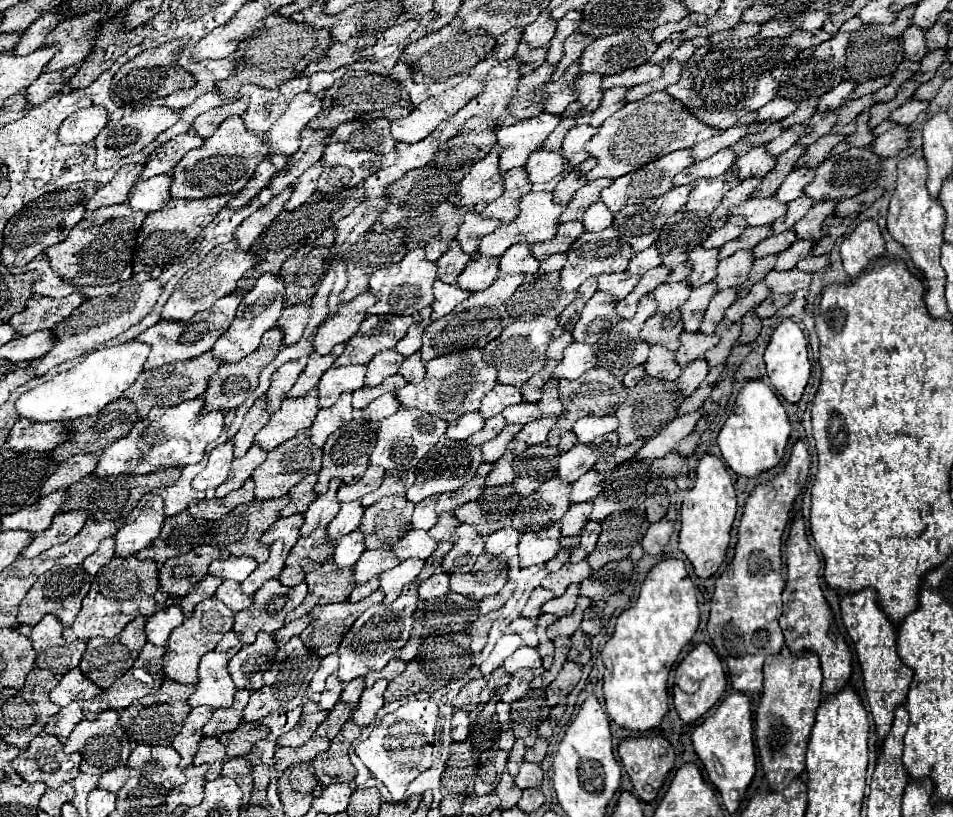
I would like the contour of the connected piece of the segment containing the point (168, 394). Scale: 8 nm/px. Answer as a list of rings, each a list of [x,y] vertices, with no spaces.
[[[204,353],[196,359],[188,359],[188,361],[176,361],[170,365],[160,367],[160,375],[154,375],[154,385],[130,385],[130,389],[124,391],[124,399],[132,401],[140,413],[140,419],[144,419],[148,415],[148,411],[152,407],[172,407],[178,405],[182,401],[188,399],[196,399],[204,393],[208,377],[220,367],[218,361],[212,359],[212,353]]]

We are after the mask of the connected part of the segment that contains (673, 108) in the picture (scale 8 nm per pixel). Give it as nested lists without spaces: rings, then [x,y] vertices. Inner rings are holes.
[[[664,91],[652,93],[644,99],[626,103],[622,109],[612,113],[612,117],[608,117],[600,125],[598,133],[584,147],[586,153],[596,159],[596,167],[586,173],[586,179],[592,181],[592,179],[600,179],[600,177],[606,177],[606,179],[622,177],[630,171],[640,169],[642,165],[646,165],[654,159],[660,159],[672,151],[688,149],[694,143],[706,141],[718,133],[720,133],[718,129],[712,129],[712,127],[700,123],[696,117],[692,117],[684,109],[684,105],[670,99]]]

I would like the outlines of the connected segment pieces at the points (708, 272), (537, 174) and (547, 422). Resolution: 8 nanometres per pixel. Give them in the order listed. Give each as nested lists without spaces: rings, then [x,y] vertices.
[[[696,247],[692,253],[688,253],[686,261],[692,271],[686,277],[686,283],[690,287],[700,287],[704,283],[710,283],[716,277],[716,265],[718,265],[718,249],[702,249]]]
[[[536,151],[532,157],[528,157],[528,163],[524,165],[528,171],[530,183],[546,183],[554,179],[556,175],[572,171],[572,167],[562,159],[558,151]]]
[[[544,417],[544,419],[532,421],[532,423],[522,427],[522,431],[516,435],[516,441],[524,441],[526,445],[544,443],[546,435],[554,427],[554,423],[556,423],[556,417]]]

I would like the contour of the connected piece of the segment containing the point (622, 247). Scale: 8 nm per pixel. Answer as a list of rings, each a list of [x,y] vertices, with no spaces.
[[[612,225],[598,233],[582,233],[566,251],[566,265],[564,265],[564,271],[560,271],[560,285],[566,293],[576,291],[578,285],[582,285],[588,277],[624,271],[628,261],[634,255],[636,255],[636,251],[632,251],[632,247],[624,241],[624,235],[616,233],[616,229]]]

